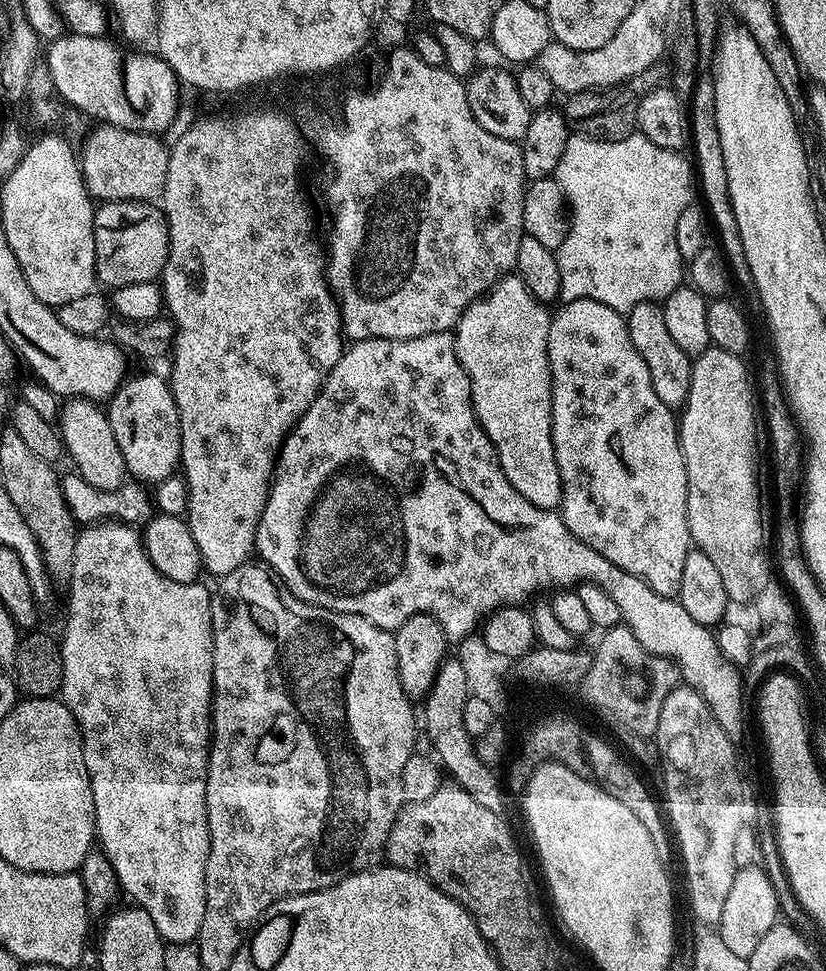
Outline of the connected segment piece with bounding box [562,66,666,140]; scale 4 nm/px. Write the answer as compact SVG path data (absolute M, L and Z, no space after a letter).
M660 66L647 68L632 80L625 80L623 84L615 84L612 88L571 93L565 99L568 101L562 105L569 129L581 136L590 136L593 140L621 140L633 135L637 131L638 102L647 92L653 92L665 83L666 72L662 69Z

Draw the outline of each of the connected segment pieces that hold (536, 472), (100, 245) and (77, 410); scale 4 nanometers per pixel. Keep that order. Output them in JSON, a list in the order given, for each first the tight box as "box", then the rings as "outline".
[{"box":[454,275,562,509],"outline":[[[519,275],[503,276],[480,299],[465,308],[454,329],[456,357],[468,375],[472,412],[490,438],[500,468],[510,486],[539,508],[559,509],[562,496],[558,464],[552,446],[552,375],[548,365],[548,325],[550,312],[520,281]]]},{"box":[93,200,168,290],"outline":[[[106,200],[93,211],[96,279],[108,290],[134,286],[134,282],[153,282],[163,273],[168,257],[168,223],[163,211],[147,200]]]},{"box":[58,398,129,490],"outline":[[[72,398],[65,404],[68,405],[65,408],[63,405],[58,412],[58,431],[67,459],[72,459],[71,467],[90,486],[98,486],[98,490],[118,490],[129,479],[128,467],[114,439],[114,430],[110,430],[107,411],[91,400]]]}]

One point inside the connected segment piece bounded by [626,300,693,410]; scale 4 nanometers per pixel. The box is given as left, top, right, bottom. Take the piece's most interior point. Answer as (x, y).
(670, 367)

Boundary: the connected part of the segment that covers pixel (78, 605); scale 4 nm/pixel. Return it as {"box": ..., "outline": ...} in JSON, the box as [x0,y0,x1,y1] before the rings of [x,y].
{"box":[59,522,212,944],"outline":[[[105,522],[85,527],[76,537],[74,546],[74,566],[72,567],[72,578],[66,585],[68,591],[68,621],[64,624],[64,640],[59,641],[60,653],[62,654],[62,686],[59,695],[67,708],[74,714],[76,724],[80,728],[80,735],[84,738],[84,761],[90,778],[90,790],[94,794],[94,814],[96,815],[96,840],[99,851],[114,866],[116,881],[120,883],[120,891],[126,897],[129,896],[135,907],[146,910],[150,914],[154,926],[158,926],[158,934],[168,944],[191,944],[197,939],[202,930],[202,918],[206,918],[206,858],[210,854],[210,830],[206,818],[206,774],[208,773],[208,746],[212,742],[212,596],[202,586],[203,583],[183,584],[166,578],[150,562],[150,558],[144,552],[144,541],[141,533],[131,524],[118,524]]]}

